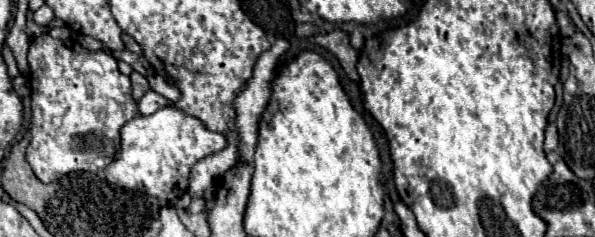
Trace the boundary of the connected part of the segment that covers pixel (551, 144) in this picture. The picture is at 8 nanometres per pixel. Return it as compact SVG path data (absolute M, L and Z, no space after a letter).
M548 124L546 128L546 140L544 140L544 152L552 152L558 148L558 130L554 124Z

